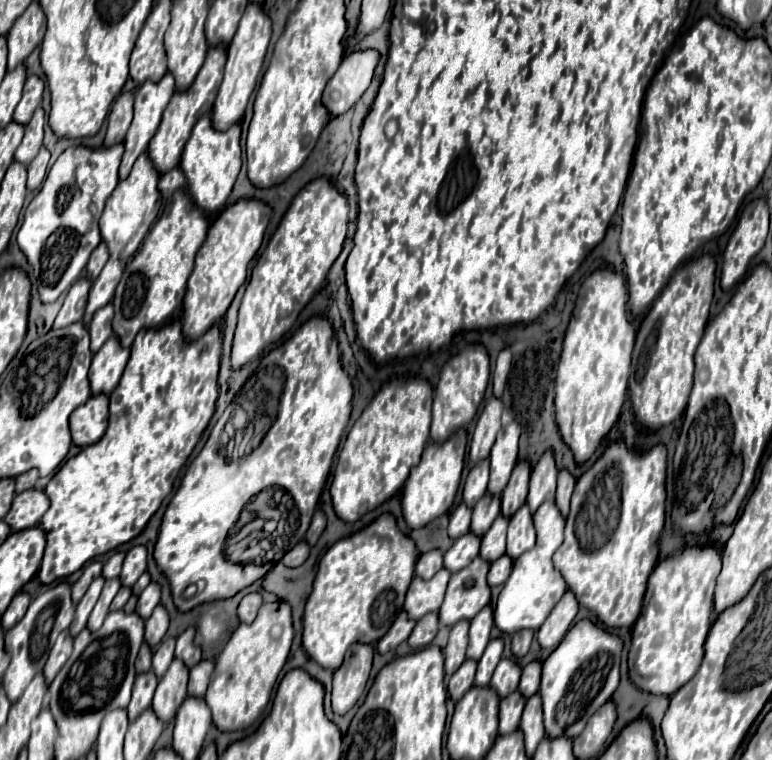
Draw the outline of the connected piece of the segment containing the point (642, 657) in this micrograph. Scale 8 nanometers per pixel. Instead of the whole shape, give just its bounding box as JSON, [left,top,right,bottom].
[628,546,720,696]

